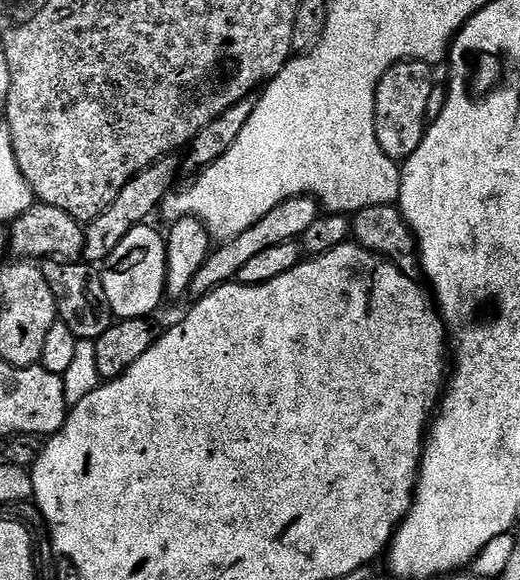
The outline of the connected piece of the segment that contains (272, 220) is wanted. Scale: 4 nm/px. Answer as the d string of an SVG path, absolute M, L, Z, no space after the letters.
M309 195L289 197L288 200L281 201L279 205L272 207L272 211L268 211L268 215L264 215L255 225L248 227L248 231L221 242L210 253L203 266L197 271L195 278L192 279L189 296L201 299L221 285L231 284L237 278L240 267L245 267L255 255L268 251L268 247L280 247L280 243L298 241L304 235L304 231L308 231L308 227L312 227L312 223L316 223L319 216L319 202Z

